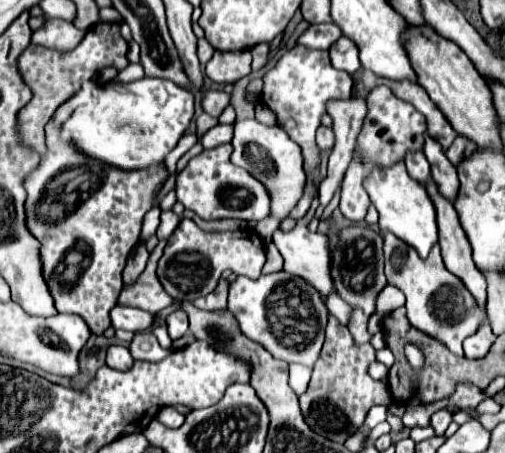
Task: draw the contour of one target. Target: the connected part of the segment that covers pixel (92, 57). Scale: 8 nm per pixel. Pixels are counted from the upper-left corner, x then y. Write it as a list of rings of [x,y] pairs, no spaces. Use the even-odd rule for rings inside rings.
[[[98,23],[92,27],[80,45],[68,53],[58,53],[40,45],[28,45],[18,59],[18,69],[22,73],[22,79],[32,89],[34,99],[20,111],[18,115],[18,129],[28,145],[32,145],[38,153],[46,153],[46,141],[44,141],[44,125],[52,119],[54,111],[68,101],[78,89],[82,89],[82,83],[92,79],[98,71],[106,67],[124,69],[128,65],[128,43],[120,37],[120,29],[116,23]]]

